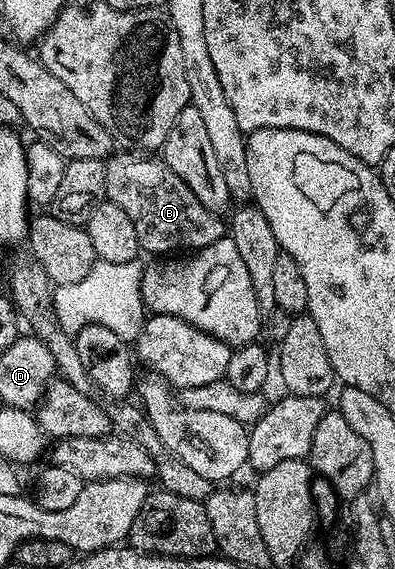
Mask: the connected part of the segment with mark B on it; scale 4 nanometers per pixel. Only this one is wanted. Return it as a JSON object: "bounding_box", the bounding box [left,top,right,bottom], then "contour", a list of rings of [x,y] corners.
{"bounding_box":[104,150,225,256],"contour":[[[122,150],[105,161],[104,169],[105,197],[129,215],[143,253],[164,256],[174,250],[200,251],[225,237],[225,221],[223,224],[217,213],[206,210],[190,186],[161,157]]]}

